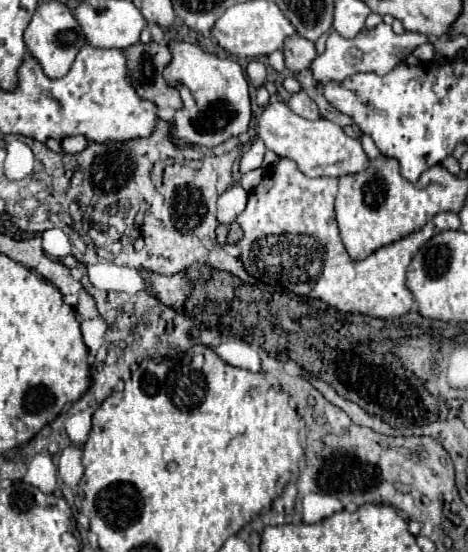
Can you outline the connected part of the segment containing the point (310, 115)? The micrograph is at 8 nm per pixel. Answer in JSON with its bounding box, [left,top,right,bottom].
[288,91,318,119]

